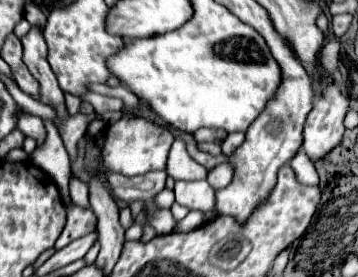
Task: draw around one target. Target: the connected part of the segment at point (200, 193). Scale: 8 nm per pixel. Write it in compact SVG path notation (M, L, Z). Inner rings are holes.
M176 181L174 187L176 201L190 211L202 211L204 221L212 221L218 213L216 209L216 191L208 181Z

